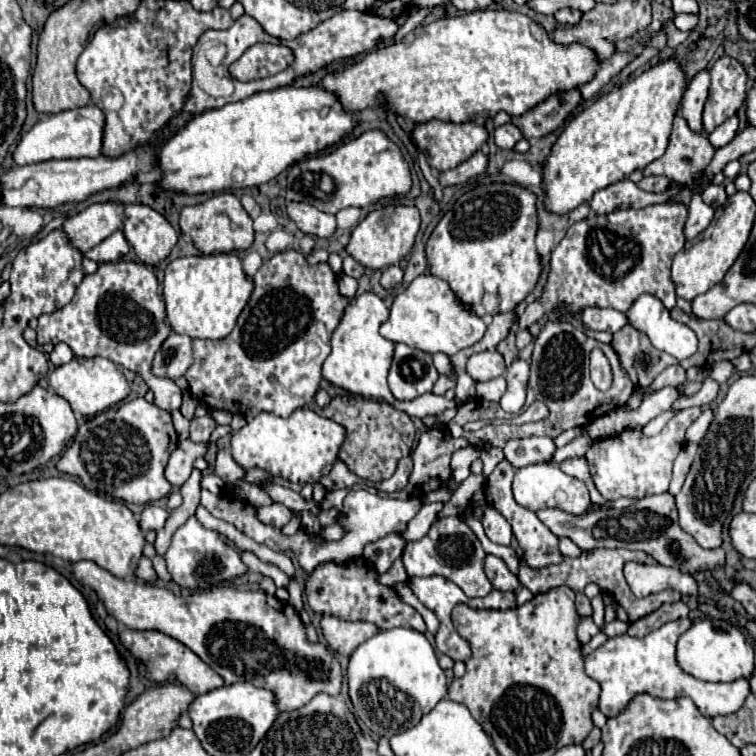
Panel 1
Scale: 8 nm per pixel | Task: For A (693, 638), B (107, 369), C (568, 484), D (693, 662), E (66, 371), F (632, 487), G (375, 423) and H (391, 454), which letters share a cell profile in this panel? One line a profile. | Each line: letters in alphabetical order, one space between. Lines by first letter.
A D
B E
C
F
G H

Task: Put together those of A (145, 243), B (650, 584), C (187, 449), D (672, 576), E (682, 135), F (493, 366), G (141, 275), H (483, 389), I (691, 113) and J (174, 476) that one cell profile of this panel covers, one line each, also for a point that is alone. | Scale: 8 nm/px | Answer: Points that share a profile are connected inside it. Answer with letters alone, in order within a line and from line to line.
A
B D
C J
E
F
G
H
I

